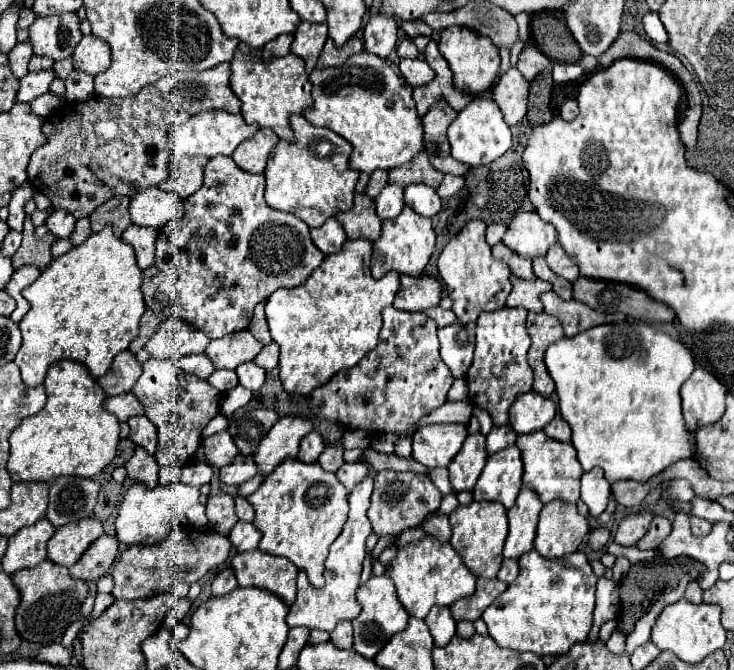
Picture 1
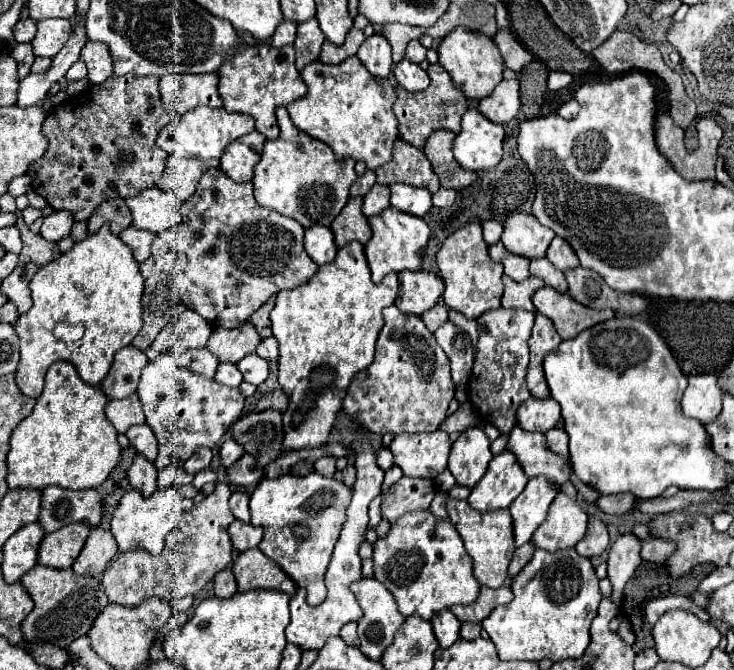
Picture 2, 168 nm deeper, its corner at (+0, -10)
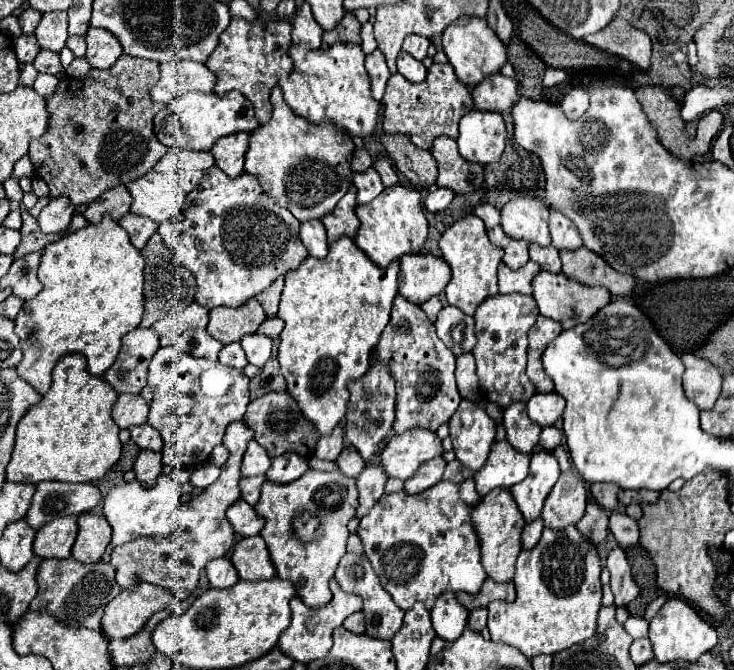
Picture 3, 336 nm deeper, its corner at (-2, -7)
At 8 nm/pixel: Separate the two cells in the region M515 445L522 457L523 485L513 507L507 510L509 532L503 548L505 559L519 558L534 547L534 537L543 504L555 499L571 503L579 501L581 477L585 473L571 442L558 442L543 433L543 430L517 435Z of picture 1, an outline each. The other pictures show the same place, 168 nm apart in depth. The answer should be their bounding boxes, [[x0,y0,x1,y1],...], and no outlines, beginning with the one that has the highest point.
[[515,430,585,504],[503,484,541,559]]

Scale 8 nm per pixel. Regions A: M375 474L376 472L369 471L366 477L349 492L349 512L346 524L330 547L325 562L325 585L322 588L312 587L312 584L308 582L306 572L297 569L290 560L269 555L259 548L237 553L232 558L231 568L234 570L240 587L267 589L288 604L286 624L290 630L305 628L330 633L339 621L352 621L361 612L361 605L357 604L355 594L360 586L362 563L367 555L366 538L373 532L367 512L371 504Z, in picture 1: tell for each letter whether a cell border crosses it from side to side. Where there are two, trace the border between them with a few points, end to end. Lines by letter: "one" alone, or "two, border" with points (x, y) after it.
A: two, border (299, 570), (296, 575), (295, 598), (288, 605)

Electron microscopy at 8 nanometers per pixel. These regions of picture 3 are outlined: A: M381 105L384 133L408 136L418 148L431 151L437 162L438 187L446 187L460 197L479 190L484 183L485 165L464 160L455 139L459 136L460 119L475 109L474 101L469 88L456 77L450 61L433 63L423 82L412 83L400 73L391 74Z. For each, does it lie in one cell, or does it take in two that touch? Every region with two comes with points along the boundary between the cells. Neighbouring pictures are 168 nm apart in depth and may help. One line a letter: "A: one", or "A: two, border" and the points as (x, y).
A: two, border (454, 139), (447, 135), (438, 135), (432, 142), (431, 150)

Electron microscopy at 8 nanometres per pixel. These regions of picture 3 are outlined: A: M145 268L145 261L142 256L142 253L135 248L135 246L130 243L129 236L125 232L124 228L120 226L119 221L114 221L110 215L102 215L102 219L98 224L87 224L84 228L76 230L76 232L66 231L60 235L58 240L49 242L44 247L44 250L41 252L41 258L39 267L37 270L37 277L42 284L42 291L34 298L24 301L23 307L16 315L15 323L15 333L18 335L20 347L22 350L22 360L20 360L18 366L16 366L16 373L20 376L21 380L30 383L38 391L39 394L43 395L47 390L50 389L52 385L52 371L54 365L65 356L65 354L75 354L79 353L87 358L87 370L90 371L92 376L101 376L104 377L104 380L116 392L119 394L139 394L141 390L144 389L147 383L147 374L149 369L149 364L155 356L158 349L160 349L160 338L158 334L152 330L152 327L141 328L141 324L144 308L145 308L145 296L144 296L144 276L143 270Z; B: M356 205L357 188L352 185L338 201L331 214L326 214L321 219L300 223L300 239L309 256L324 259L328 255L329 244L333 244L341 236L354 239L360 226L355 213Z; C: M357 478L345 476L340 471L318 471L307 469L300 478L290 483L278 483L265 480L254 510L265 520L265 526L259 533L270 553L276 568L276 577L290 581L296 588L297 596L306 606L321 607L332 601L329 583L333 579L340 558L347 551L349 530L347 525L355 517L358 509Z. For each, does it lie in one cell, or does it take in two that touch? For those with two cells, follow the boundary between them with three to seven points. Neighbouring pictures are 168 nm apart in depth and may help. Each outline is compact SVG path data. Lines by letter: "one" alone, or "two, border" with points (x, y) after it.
A: two, border (139, 325), (128, 331), (121, 338), (115, 360), (107, 368), (103, 376)
B: two, border (320, 219), (319, 221), (325, 229), (328, 244)
C: one

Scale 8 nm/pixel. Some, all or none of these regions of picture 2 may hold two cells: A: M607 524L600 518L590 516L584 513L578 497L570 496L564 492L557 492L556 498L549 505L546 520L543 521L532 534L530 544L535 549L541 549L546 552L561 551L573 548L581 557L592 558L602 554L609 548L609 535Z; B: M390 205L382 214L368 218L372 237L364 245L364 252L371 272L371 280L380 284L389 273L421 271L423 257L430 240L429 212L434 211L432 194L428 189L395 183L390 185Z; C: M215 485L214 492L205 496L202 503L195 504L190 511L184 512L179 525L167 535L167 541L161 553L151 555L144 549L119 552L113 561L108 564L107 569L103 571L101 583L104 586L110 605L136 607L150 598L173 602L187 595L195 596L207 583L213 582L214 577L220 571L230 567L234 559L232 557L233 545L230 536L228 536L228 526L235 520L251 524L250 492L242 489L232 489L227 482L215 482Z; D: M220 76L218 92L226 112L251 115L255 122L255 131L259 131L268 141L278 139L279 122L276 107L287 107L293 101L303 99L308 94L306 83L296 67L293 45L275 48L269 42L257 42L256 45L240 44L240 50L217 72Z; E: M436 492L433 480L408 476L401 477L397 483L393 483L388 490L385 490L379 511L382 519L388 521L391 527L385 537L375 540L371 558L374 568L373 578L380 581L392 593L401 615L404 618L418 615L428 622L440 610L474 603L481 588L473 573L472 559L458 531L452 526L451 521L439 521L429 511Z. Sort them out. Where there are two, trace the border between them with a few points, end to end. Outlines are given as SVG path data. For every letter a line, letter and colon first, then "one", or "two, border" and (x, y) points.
A: two, border (589, 517), (585, 533), (572, 547)
B: two, border (391, 206), (403, 212), (425, 218)
C: two, border (233, 489), (228, 497), (228, 505), (229, 511), (235, 519)
D: one
E: two, border (428, 510), (404, 513), (391, 526)

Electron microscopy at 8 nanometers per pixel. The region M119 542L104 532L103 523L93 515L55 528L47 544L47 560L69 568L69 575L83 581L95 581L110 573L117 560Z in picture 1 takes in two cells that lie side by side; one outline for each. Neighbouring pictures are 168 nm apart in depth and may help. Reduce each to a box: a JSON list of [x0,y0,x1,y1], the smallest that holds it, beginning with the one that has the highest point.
[[47,515,103,568],[69,533,119,581]]

